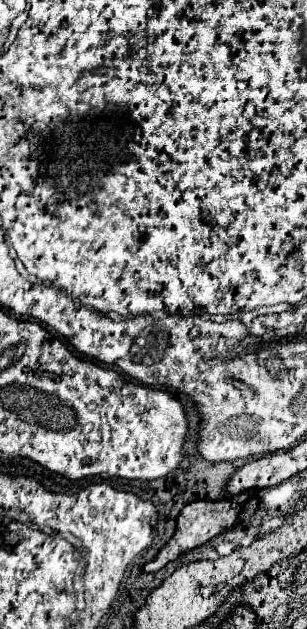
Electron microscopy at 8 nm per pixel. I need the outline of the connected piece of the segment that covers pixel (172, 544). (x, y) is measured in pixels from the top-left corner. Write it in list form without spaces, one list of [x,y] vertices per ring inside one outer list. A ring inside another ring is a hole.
[[[194,500],[194,502],[186,504],[182,508],[182,512],[178,514],[178,518],[176,518],[176,532],[174,532],[174,536],[166,542],[166,546],[158,552],[158,556],[152,562],[142,566],[142,572],[156,572],[156,570],[164,568],[166,562],[174,560],[182,552],[192,550],[192,548],[208,542],[216,534],[232,528],[236,518],[238,518],[238,510],[234,506],[230,506],[230,500],[216,500],[216,502],[214,500]]]

